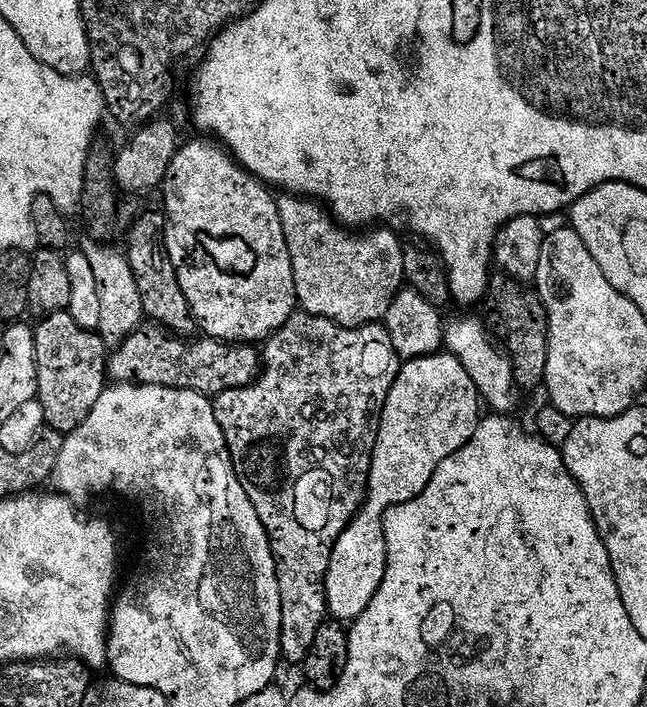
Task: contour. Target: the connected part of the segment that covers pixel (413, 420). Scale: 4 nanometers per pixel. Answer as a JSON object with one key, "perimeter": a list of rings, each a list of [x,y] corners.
{"perimeter":[[[447,350],[437,351],[427,356],[405,359],[400,373],[386,398],[384,415],[380,417],[380,433],[376,436],[376,449],[372,455],[372,469],[368,475],[368,491],[355,518],[340,536],[331,554],[331,562],[325,576],[325,605],[327,613],[338,620],[354,622],[363,614],[374,594],[381,588],[388,569],[388,539],[385,538],[384,519],[395,505],[402,505],[418,498],[422,490],[434,478],[438,466],[450,458],[478,430],[482,419],[482,397],[474,386],[470,374],[461,366],[458,357]]]}

